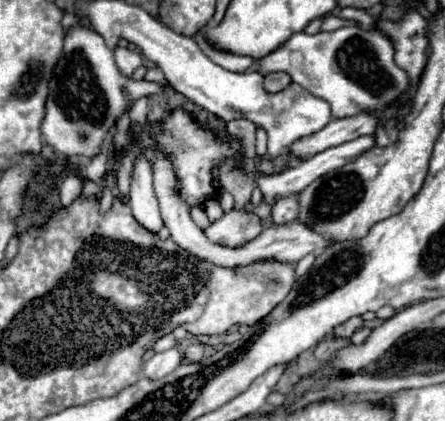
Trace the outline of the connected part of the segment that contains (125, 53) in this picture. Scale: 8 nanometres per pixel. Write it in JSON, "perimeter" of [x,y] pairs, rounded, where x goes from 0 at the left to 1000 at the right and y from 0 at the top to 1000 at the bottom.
{"perimeter":[[[261,109],[256,114],[256,133],[261,133],[261,152],[265,152],[270,171],[283,176],[283,181],[297,181],[297,171],[319,157],[319,133],[306,119],[288,119],[288,114]]]}

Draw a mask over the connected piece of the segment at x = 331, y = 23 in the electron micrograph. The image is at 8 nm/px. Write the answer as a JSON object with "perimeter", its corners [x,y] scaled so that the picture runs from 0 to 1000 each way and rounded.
{"perimeter":[[[733,38],[726,45],[726,52],[721,59],[721,74],[742,76],[746,71],[755,71],[771,62],[791,62],[791,59],[802,59],[802,57],[791,48],[771,48],[753,38]]]}

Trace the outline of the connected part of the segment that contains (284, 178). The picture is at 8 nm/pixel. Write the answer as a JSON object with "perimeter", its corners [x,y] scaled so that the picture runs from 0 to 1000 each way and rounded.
{"perimeter":[[[809,323],[804,333],[787,333],[787,337],[778,337],[778,342],[764,342],[764,347],[737,352],[733,361],[719,361],[719,366],[710,366],[710,371],[692,375],[692,380],[665,385],[665,390],[656,390],[652,399],[643,399],[638,409],[625,409],[625,413],[611,413],[611,418],[580,413],[580,423],[575,423],[580,447],[589,451],[593,475],[598,475],[602,485],[611,485],[616,475],[625,475],[625,470],[634,470],[634,466],[674,461],[674,456],[679,456],[692,437],[701,437],[715,418],[728,418],[733,409],[742,409],[742,404],[751,404],[751,399],[764,399],[764,394],[782,390],[787,380],[804,375],[818,356],[827,356],[827,352],[836,352],[836,347],[845,347],[845,342],[840,342],[840,323]]]}

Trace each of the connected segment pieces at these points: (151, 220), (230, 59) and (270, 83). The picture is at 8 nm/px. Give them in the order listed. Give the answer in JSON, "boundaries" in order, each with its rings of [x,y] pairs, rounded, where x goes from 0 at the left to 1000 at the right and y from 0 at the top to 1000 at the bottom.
{"boundaries":[[[[324,361],[306,366],[297,428],[292,428],[292,475],[301,518],[337,551],[364,542],[364,518],[355,504],[355,475],[342,447],[342,390]]],[[[440,81],[440,100],[445,100],[449,119],[454,119],[476,147],[485,147],[490,157],[499,157],[499,162],[508,162],[508,166],[517,166],[517,171],[553,171],[553,166],[571,152],[571,143],[557,138],[557,133],[526,133],[526,128],[517,128],[517,124],[485,119],[481,109],[472,109],[472,105],[458,95],[454,81]]],[[[616,171],[616,176],[602,176],[598,181],[598,214],[602,219],[629,219],[638,214],[647,200],[652,200],[652,181],[643,181],[643,171]]]]}

